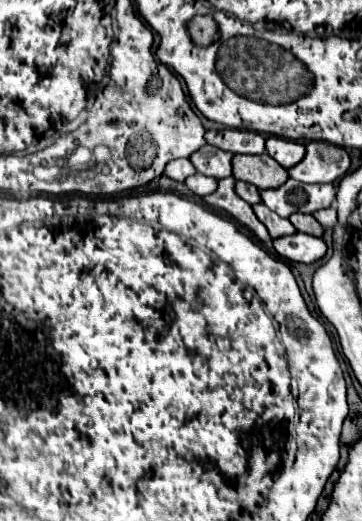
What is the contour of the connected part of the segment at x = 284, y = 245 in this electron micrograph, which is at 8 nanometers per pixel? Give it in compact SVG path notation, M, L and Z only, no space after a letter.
M294 233L274 241L274 249L280 257L286 257L296 263L314 263L322 259L328 251L326 241L306 233Z

